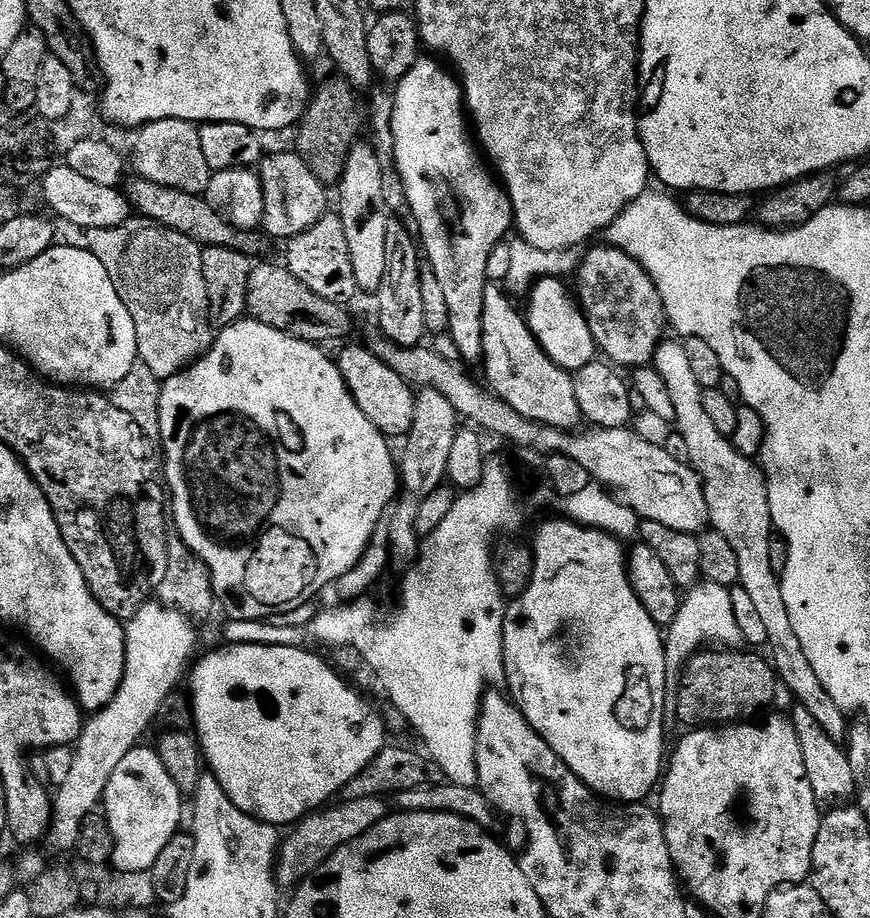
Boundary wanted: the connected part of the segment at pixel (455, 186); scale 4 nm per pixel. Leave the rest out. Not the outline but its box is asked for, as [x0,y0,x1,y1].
[392,59,513,365]

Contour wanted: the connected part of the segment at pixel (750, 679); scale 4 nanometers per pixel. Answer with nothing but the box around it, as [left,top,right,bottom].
[678,650,778,729]

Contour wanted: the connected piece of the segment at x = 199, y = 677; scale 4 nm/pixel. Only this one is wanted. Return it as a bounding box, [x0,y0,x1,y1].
[190,644,386,826]

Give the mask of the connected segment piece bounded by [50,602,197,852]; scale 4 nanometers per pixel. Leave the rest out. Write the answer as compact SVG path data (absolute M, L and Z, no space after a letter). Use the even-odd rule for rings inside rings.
M159 602L143 604L132 615L132 619L127 621L124 630L124 677L118 694L85 723L80 739L74 745L76 753L72 756L72 765L64 781L59 781L60 789L54 792L50 829L50 841L54 847L64 852L72 852L77 847L83 819L101 807L110 774L114 774L122 758L126 758L126 754L130 754L130 750L143 741L140 739L144 731L152 723L157 723L166 698L177 691L176 687L183 676L185 679L186 669L193 659L192 651L196 648L195 627L197 625L184 613L175 608L166 608Z

